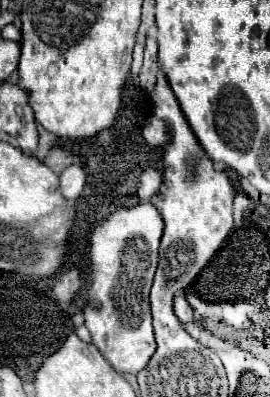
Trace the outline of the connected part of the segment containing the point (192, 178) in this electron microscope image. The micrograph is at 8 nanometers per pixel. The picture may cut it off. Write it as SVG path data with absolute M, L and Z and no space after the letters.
M158 72L158 84L150 92L150 104L154 108L154 116L162 118L170 126L172 144L164 148L164 182L160 192L152 198L152 204L160 210L166 228L160 242L160 264L150 292L151 314L154 318L154 334L158 348L148 362L148 372L152 372L152 368L156 368L160 360L172 360L176 352L200 352L202 344L186 332L186 328L174 314L174 294L176 290L186 288L198 276L198 272L210 262L210 258L218 252L218 248L230 234L232 200L236 194L226 172L214 170L212 160L208 160L206 152L200 150L202 146L196 142L196 136L188 128L178 100L172 94L162 72Z

